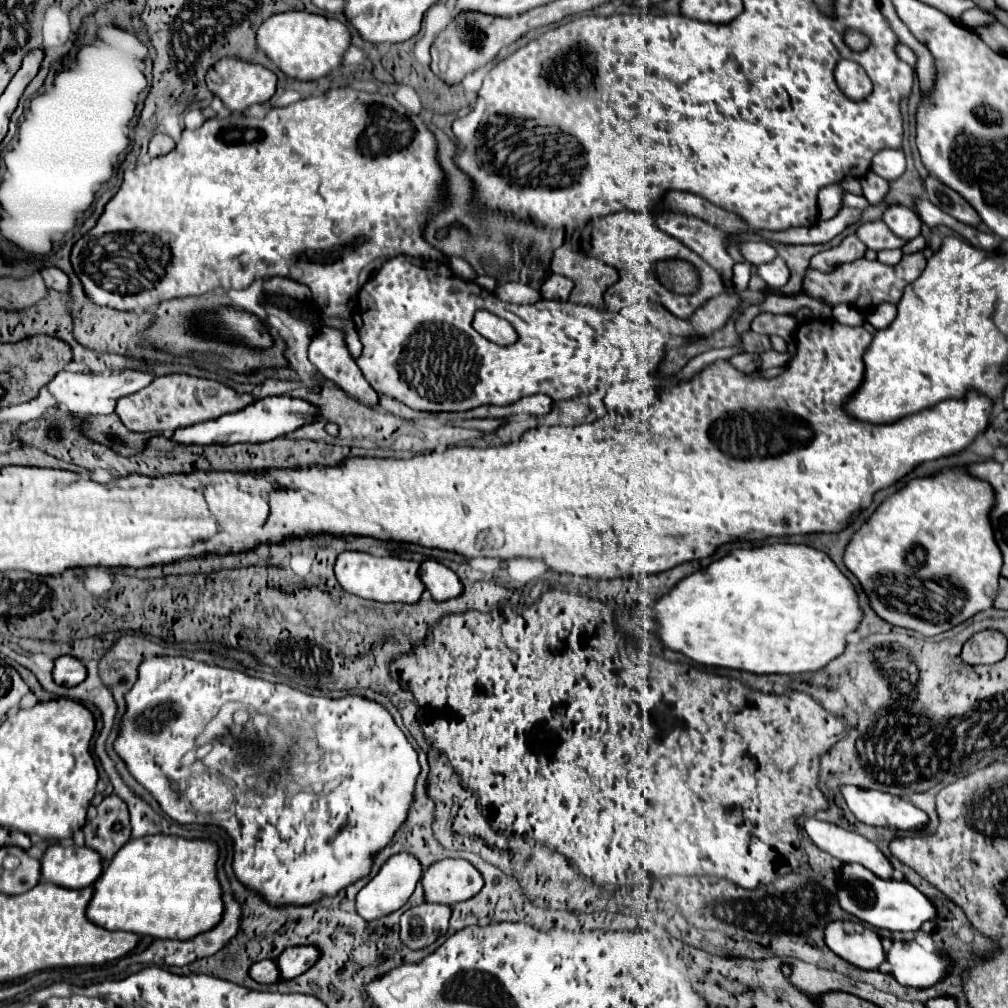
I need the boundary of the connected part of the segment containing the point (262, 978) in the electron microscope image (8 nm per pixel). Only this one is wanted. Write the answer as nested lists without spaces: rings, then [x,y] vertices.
[[[263,960],[263,962],[255,962],[251,966],[249,976],[259,984],[273,984],[279,980],[279,970],[273,960]]]

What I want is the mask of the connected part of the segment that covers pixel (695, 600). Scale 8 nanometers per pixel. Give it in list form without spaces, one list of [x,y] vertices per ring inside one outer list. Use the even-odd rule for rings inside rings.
[[[775,544],[737,548],[709,568],[685,576],[665,596],[653,602],[657,626],[651,630],[657,640],[699,664],[715,668],[747,670],[753,674],[801,674],[815,672],[843,654],[845,638],[857,628],[863,612],[851,582],[839,572],[833,560],[811,546]]]

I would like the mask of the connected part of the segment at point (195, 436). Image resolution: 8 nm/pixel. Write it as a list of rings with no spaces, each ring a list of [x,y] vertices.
[[[269,396],[269,398],[261,398],[255,404],[249,404],[247,408],[233,412],[233,414],[225,414],[213,422],[201,422],[195,426],[187,426],[187,428],[179,428],[175,432],[175,440],[177,442],[185,442],[185,444],[235,444],[235,442],[269,442],[277,436],[289,434],[291,430],[301,428],[303,424],[307,424],[307,420],[311,420],[311,408],[307,408],[307,404],[303,404],[303,400],[291,400],[287,396]]]

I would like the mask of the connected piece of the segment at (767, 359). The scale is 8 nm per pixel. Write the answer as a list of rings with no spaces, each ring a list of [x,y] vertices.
[[[771,349],[761,354],[761,368],[779,367],[786,364],[789,360],[790,355],[787,352],[780,353]]]

